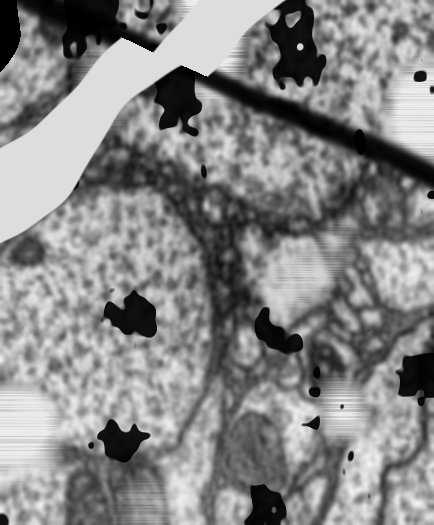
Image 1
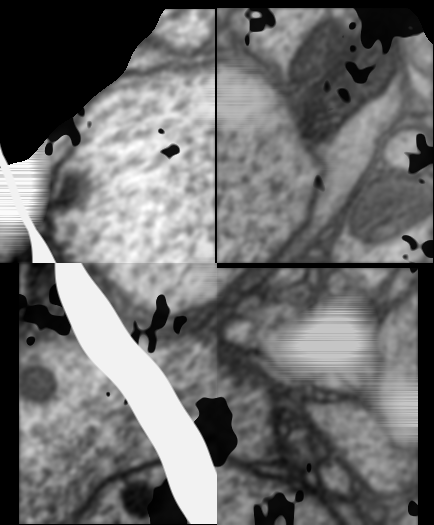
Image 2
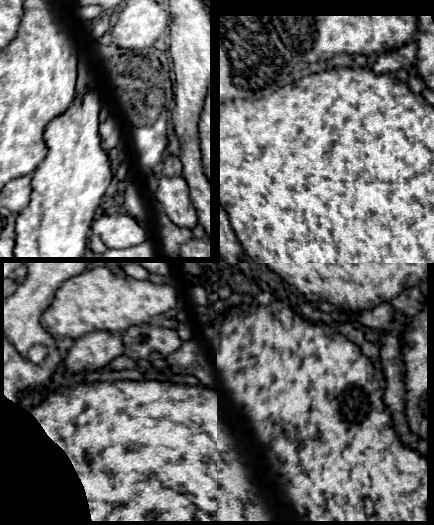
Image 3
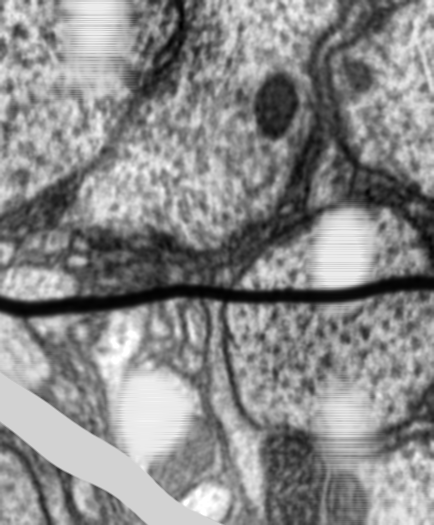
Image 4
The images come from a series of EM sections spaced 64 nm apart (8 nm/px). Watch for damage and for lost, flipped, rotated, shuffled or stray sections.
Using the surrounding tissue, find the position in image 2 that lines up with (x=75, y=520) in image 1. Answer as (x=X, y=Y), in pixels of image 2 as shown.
(x=316, y=37)

